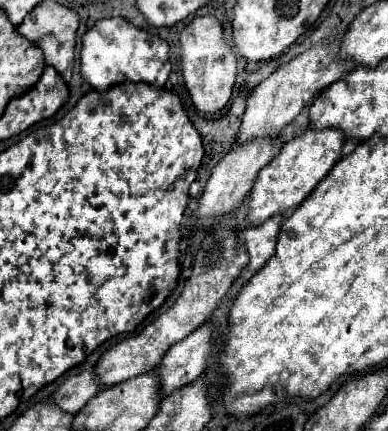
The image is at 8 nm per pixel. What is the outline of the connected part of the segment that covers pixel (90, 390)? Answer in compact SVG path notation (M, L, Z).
M79 373L69 379L65 379L59 389L53 393L51 401L59 405L65 413L75 415L95 393L99 393L101 385L95 379L95 373Z

